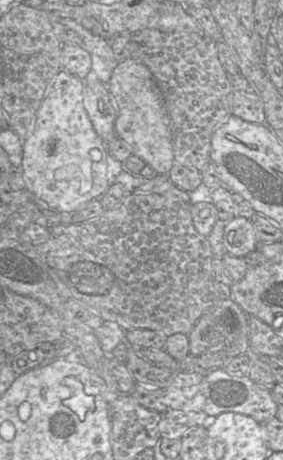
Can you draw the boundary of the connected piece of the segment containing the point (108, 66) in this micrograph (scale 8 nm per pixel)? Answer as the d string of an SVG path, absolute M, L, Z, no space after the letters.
M49 17L51 23L52 21L58 21L78 35L82 42L82 47L91 56L93 76L107 85L118 64L111 47L111 40L107 40L102 36L92 33L72 18Z

